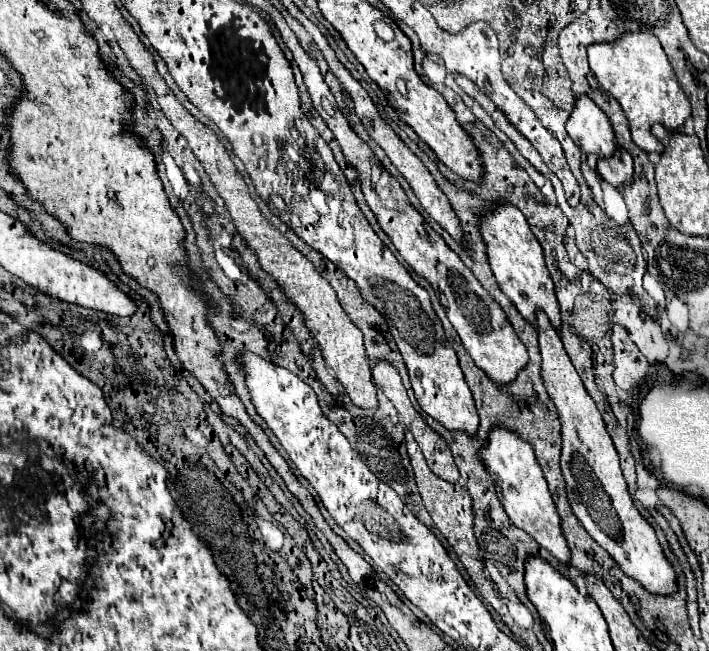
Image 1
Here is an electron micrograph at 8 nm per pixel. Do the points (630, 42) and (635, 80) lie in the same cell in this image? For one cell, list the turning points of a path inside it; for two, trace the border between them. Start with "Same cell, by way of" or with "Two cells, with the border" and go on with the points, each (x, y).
Same cell, by way of (631, 61)

